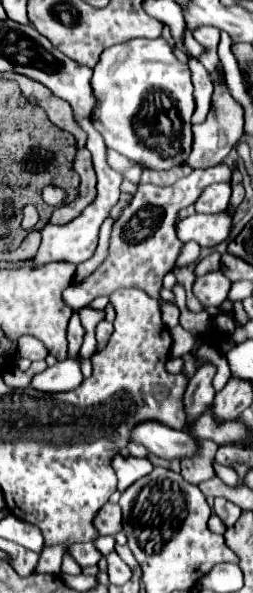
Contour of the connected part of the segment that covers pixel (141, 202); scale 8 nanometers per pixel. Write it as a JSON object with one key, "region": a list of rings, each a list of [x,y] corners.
{"region":[[[218,163],[214,167],[194,169],[188,177],[178,179],[170,187],[156,187],[156,185],[140,183],[136,189],[136,195],[132,199],[132,205],[128,209],[124,209],[122,217],[112,227],[108,259],[82,282],[63,291],[62,297],[65,304],[80,309],[91,303],[94,297],[112,295],[112,291],[122,289],[122,287],[134,287],[134,289],[142,289],[144,293],[148,293],[152,299],[158,301],[166,327],[170,327],[170,329],[176,327],[180,311],[176,305],[168,305],[162,301],[160,289],[162,289],[164,275],[172,271],[184,243],[176,237],[176,229],[172,229],[176,211],[170,213],[170,209],[162,209],[162,207],[188,207],[200,197],[200,191],[206,185],[222,183],[222,181],[230,183],[230,179],[232,179],[230,167],[226,163]]]}

